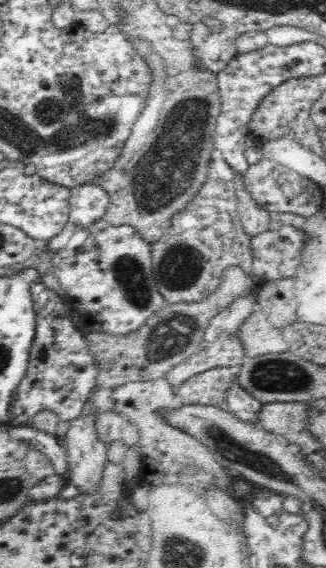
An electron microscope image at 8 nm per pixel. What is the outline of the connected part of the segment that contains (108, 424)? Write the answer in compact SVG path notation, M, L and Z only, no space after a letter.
M117 411L99 413L95 423L99 439L109 444L114 440L122 440L131 447L140 441L140 432L135 423Z

